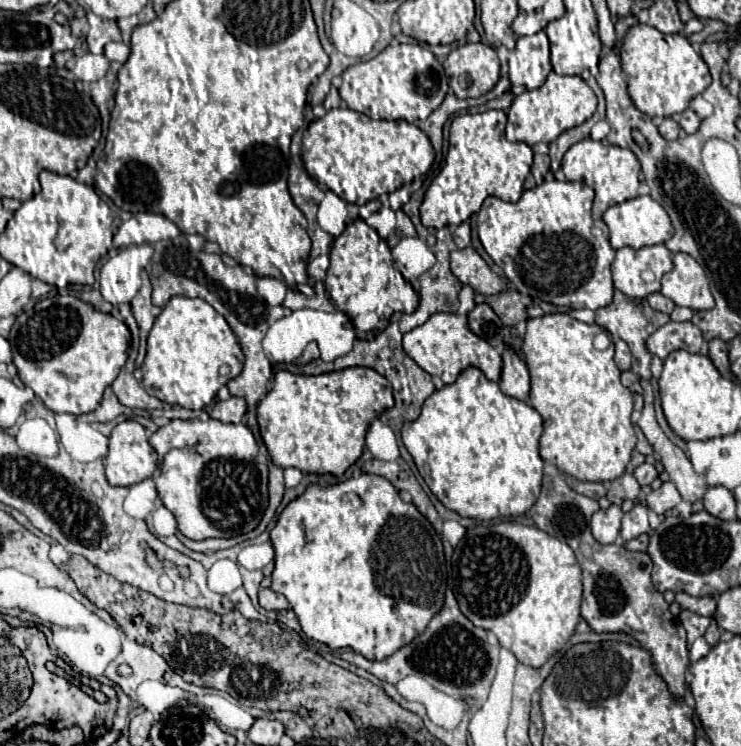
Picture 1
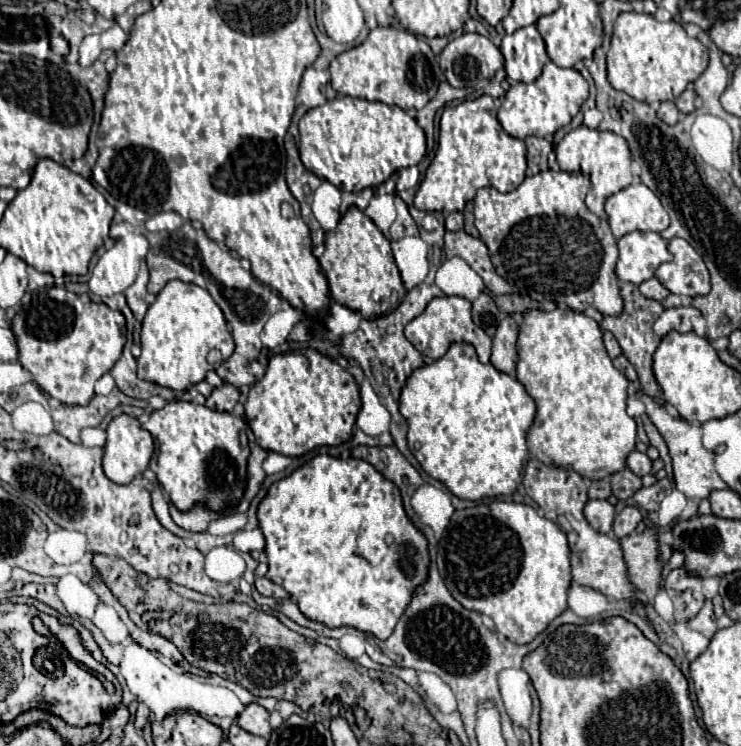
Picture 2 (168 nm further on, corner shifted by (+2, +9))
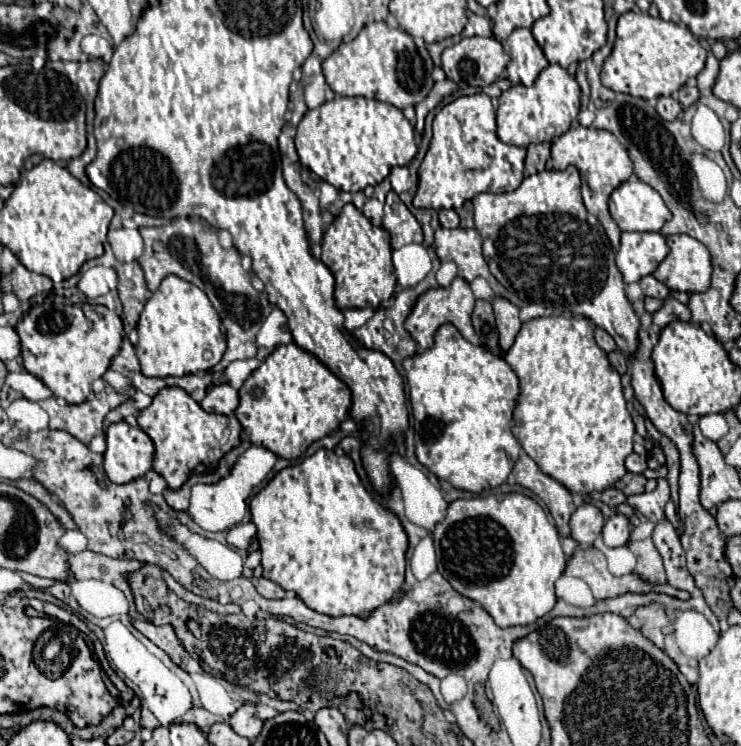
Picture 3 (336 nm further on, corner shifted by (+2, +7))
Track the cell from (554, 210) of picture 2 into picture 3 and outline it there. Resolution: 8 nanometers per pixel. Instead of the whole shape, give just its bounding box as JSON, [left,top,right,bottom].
[473,166,639,358]

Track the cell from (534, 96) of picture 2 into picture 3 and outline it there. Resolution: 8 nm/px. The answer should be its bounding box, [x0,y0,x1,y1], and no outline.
[497,64,581,146]

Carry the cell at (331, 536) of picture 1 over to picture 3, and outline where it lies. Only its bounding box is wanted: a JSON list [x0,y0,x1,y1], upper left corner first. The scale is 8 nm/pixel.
[249,448,407,618]

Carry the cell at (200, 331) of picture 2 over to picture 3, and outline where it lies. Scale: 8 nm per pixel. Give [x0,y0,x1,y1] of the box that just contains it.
[135,276,227,376]

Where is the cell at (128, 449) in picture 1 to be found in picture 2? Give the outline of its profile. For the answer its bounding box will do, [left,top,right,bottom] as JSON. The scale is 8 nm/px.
[103,414,153,484]

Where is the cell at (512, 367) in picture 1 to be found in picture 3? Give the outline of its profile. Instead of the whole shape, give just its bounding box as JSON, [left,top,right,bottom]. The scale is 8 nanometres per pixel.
[493,296,521,352]

